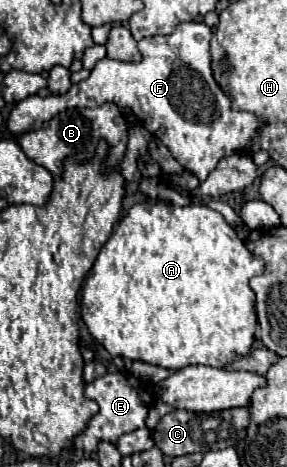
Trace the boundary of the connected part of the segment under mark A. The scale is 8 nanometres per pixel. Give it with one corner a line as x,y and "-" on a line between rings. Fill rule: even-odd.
145,201
129,209
101,247
83,285
81,315
91,337
111,355
145,361
169,371
197,363
223,369
251,351
257,315
249,279
263,271
263,259
247,251
221,213
207,205
177,207
169,201

